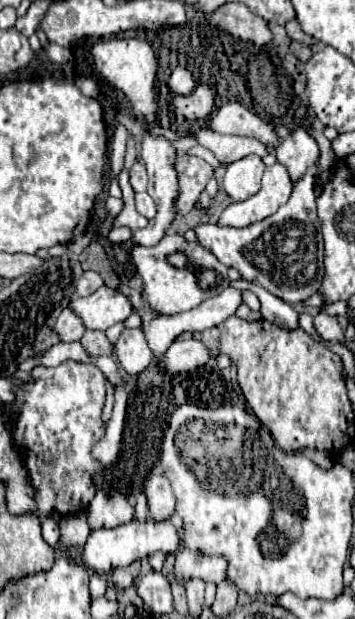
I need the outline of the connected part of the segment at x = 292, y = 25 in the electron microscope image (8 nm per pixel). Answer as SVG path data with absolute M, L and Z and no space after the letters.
M291 19L291 21L287 21L287 23L285 23L285 29L287 29L287 35L289 35L291 39L303 41L303 43L307 43L307 45L315 47L315 43L317 43L317 41L315 41L311 35L303 33L303 29L299 27L299 21L297 21L297 19Z

